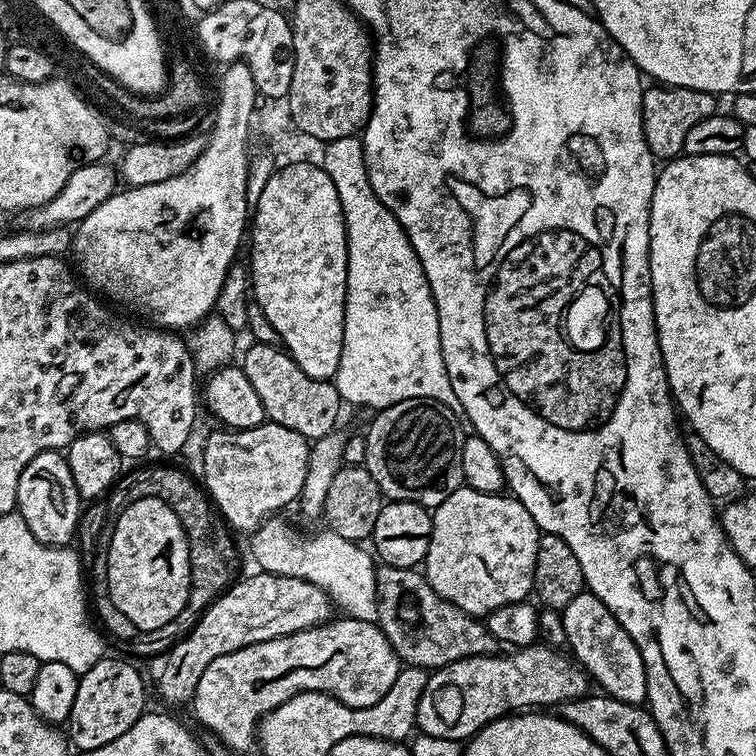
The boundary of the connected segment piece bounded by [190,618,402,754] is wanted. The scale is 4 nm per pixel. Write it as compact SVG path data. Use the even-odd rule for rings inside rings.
M336 618L329 623L319 624L317 628L251 644L242 650L214 658L214 662L206 666L206 674L198 678L198 690L190 701L190 709L201 724L201 729L213 732L233 753L240 754L257 747L262 717L298 693L324 692L349 704L351 708L374 706L374 702L378 702L394 686L394 678L398 678L401 667L402 661L384 637L379 623Z

